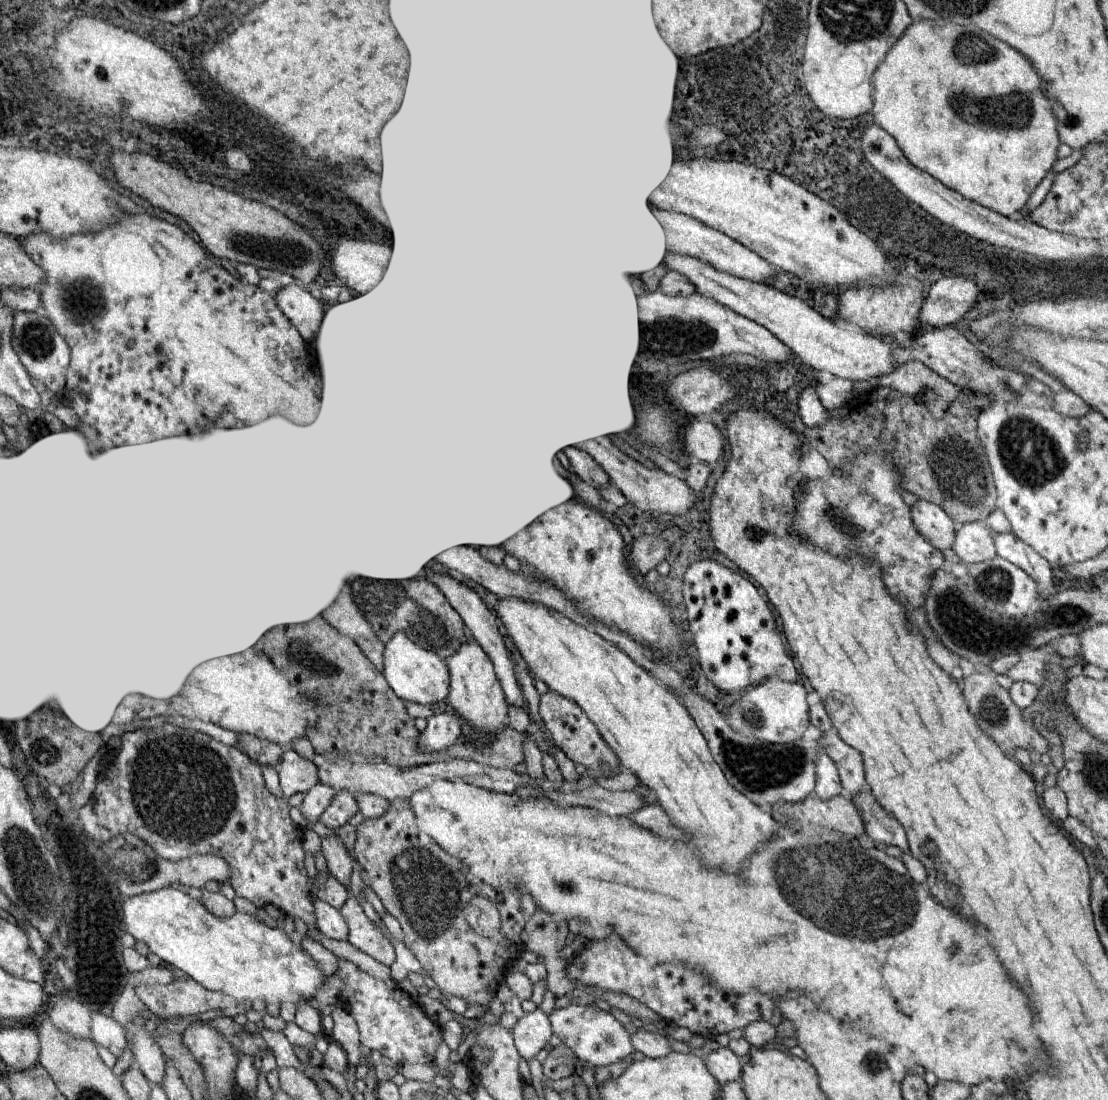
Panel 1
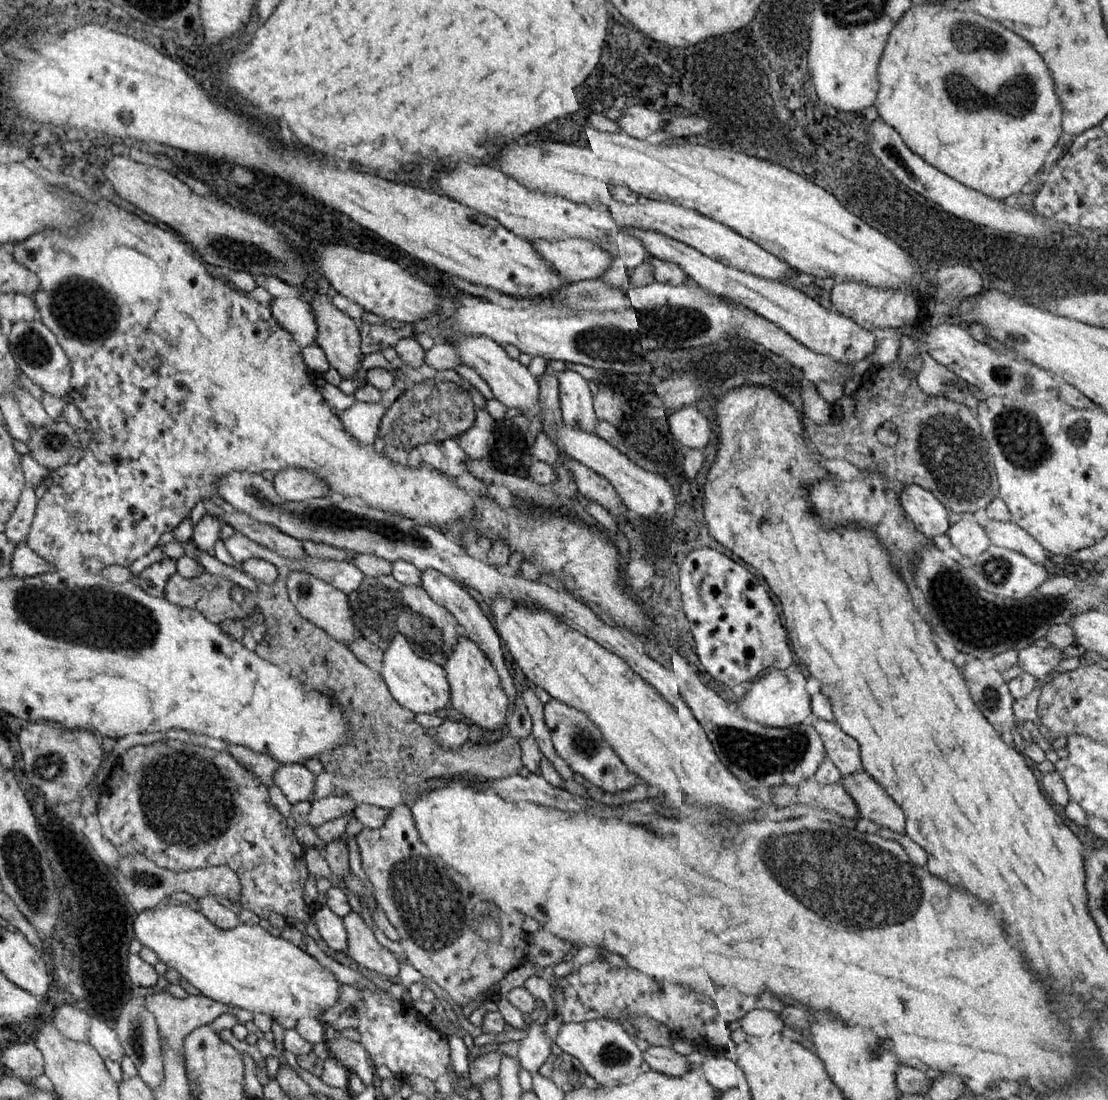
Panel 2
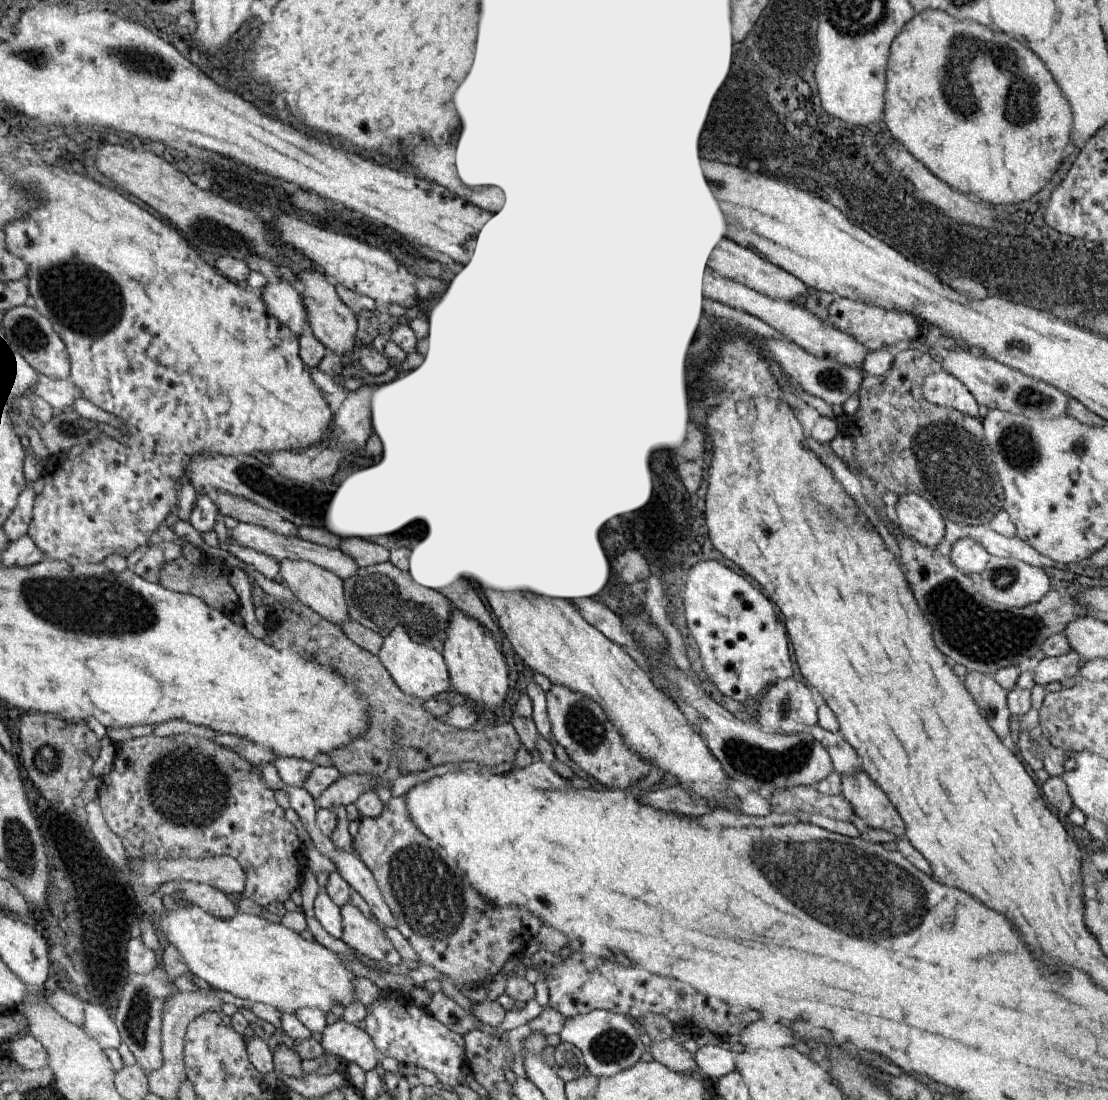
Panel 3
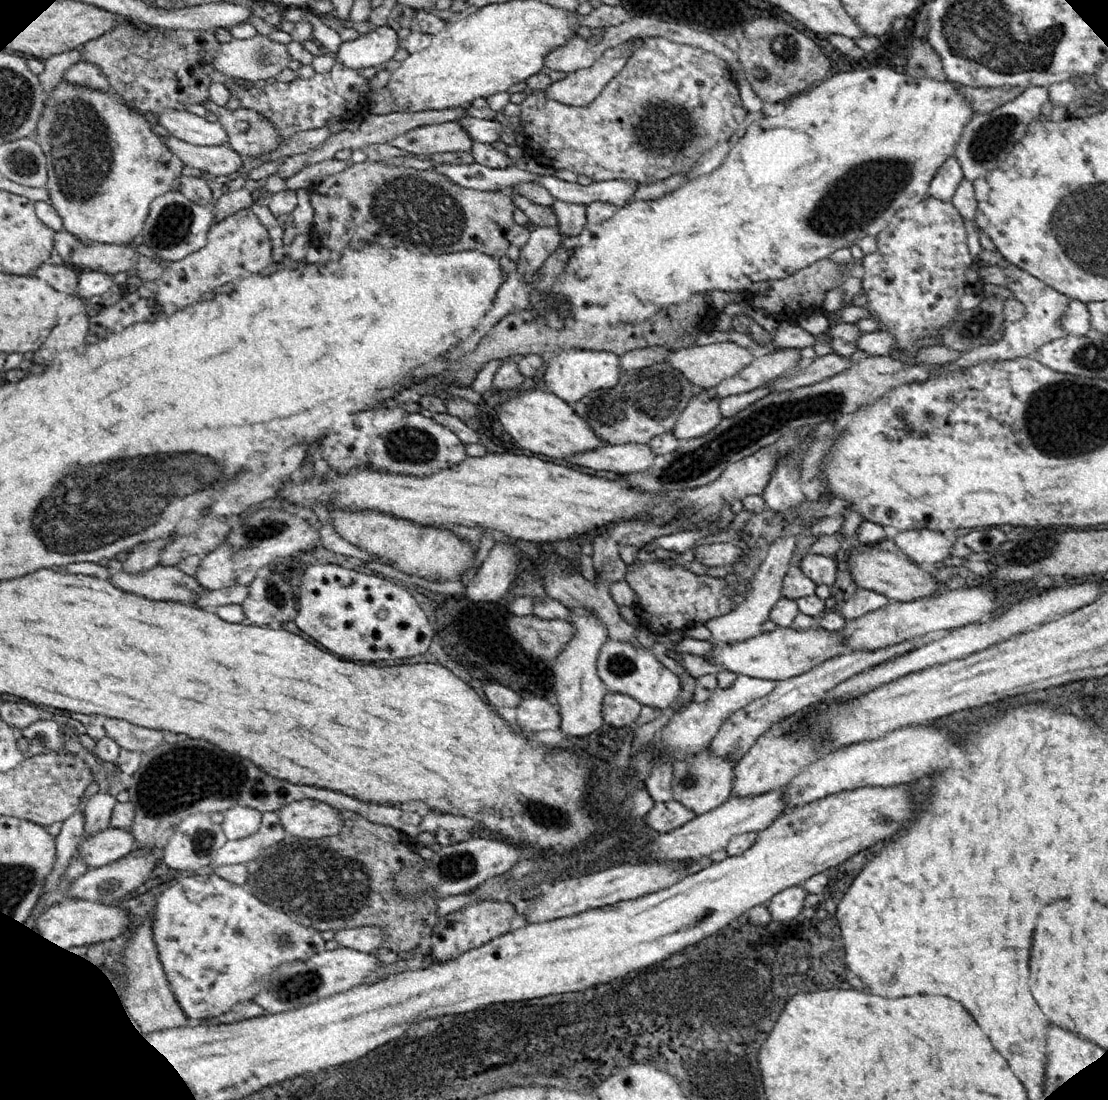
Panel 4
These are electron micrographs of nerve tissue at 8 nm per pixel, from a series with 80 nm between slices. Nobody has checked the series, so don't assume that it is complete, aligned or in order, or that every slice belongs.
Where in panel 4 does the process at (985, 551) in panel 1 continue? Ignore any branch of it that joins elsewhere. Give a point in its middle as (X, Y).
(239, 822)

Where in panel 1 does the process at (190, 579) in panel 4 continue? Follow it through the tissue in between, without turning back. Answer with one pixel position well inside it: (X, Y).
(880, 825)

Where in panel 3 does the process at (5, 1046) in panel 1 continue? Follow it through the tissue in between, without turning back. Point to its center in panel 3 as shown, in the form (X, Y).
(27, 1052)

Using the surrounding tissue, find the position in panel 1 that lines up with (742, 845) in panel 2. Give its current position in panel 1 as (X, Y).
(744, 856)

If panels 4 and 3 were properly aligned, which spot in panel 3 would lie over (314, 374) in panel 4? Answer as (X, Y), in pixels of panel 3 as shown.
(612, 842)

